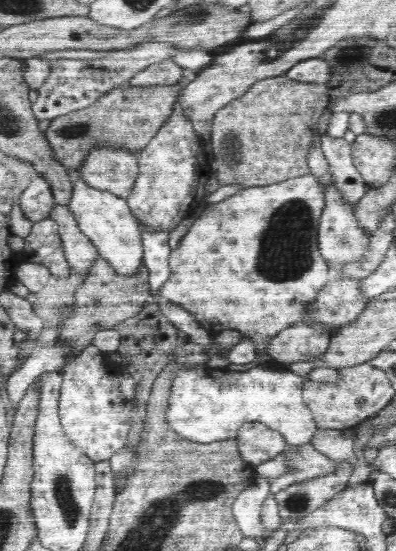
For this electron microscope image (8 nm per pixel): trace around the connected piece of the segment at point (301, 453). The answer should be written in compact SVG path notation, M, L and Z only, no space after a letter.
M310 442L298 447L288 445L284 456L290 469L270 482L273 496L289 485L332 473L338 463L321 454Z

